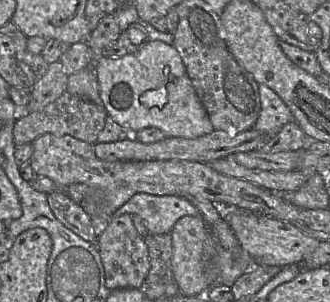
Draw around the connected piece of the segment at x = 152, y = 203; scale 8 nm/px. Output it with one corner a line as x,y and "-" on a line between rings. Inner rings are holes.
138,193
132,196
125,204
115,211
112,218
122,215
139,215
144,221
149,234
171,233
175,223
184,216
201,217
193,204
185,198
177,196
156,196
146,193

